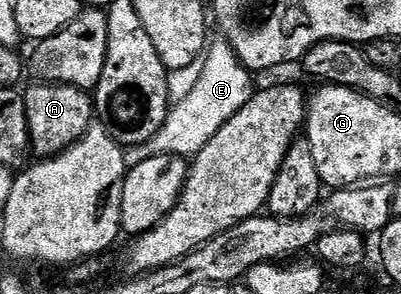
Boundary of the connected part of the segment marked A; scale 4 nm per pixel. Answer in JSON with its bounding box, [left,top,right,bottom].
[24,82,96,158]

